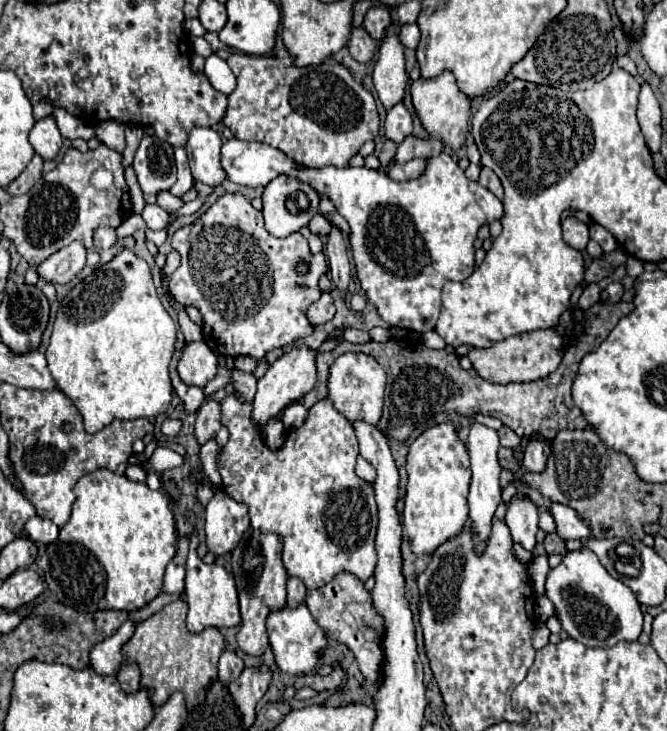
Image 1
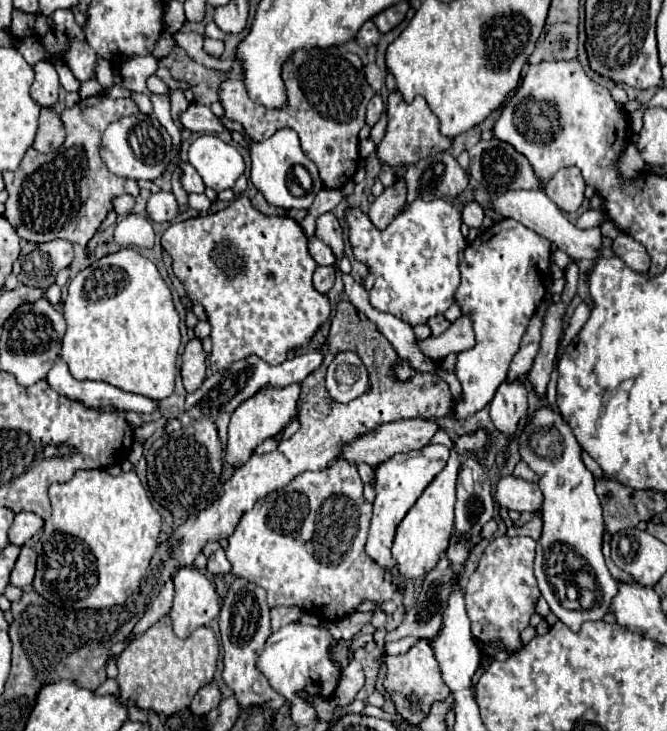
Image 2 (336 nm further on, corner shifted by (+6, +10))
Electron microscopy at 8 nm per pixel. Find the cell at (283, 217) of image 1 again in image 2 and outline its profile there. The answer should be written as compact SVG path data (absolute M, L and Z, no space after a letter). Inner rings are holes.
M279 129L273 137L269 137L263 143L251 143L251 181L253 185L259 189L259 193L263 193L263 197L267 199L269 205L281 207L281 209L309 209L313 203L313 197L323 189L321 181L319 181L319 173L313 161L309 161L299 145L299 137L293 129ZM293 165L303 165L311 177L313 177L313 189L311 193L303 195L303 197L295 197L289 193L287 189L287 175L291 173Z

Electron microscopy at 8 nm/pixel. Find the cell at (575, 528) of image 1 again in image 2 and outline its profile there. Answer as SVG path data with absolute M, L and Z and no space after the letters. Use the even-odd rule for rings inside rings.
M503 477L495 493L501 507L523 511L539 511L543 505L543 493L537 483L529 483L517 477Z

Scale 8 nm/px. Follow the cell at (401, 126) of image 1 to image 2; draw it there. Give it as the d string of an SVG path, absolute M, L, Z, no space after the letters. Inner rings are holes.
M377 93L371 101L369 101L369 105L367 105L367 125L375 125L377 121L379 121L379 117L383 115L383 111L385 111L385 101L383 101L383 97Z

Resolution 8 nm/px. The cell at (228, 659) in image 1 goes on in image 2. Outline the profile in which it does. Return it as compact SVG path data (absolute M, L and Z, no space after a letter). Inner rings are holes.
M211 681L205 687L201 687L199 693L195 695L195 699L191 703L191 711L195 715L205 715L211 709L215 709L215 705L219 705L219 701L221 701L221 691L219 691L217 683Z

